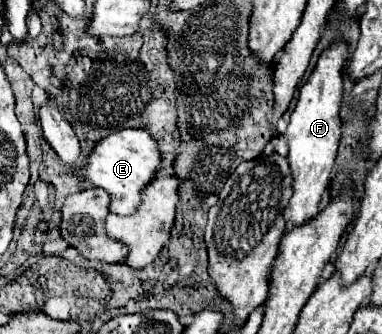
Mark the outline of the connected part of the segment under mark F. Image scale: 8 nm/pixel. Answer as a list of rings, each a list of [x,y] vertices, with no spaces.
[[[344,41],[330,45],[318,59],[308,83],[300,89],[296,109],[290,115],[290,125],[284,133],[288,141],[288,165],[292,171],[292,197],[286,207],[286,227],[298,227],[314,219],[320,211],[324,191],[330,185],[330,175],[336,159],[336,149],[340,141],[340,105],[342,105],[342,67],[348,55]]]

